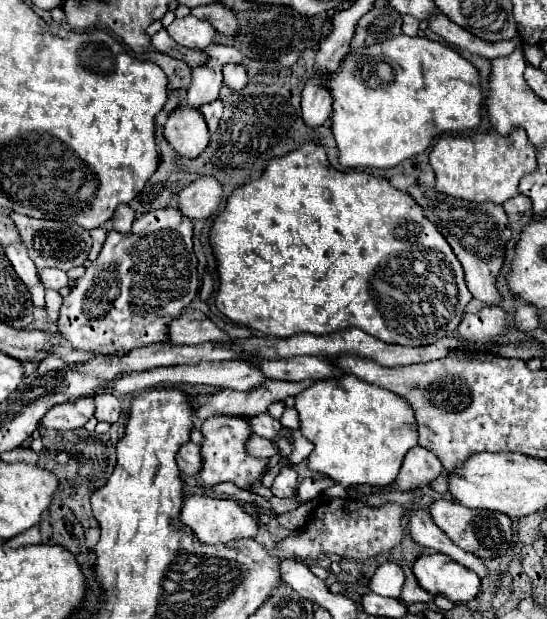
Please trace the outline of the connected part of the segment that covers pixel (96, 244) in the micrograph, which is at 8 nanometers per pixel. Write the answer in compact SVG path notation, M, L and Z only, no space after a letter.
M94 228L90 230L90 236L92 236L92 248L90 248L90 260L96 260L100 250L102 250L102 244L106 242L106 236L108 236L108 228Z

